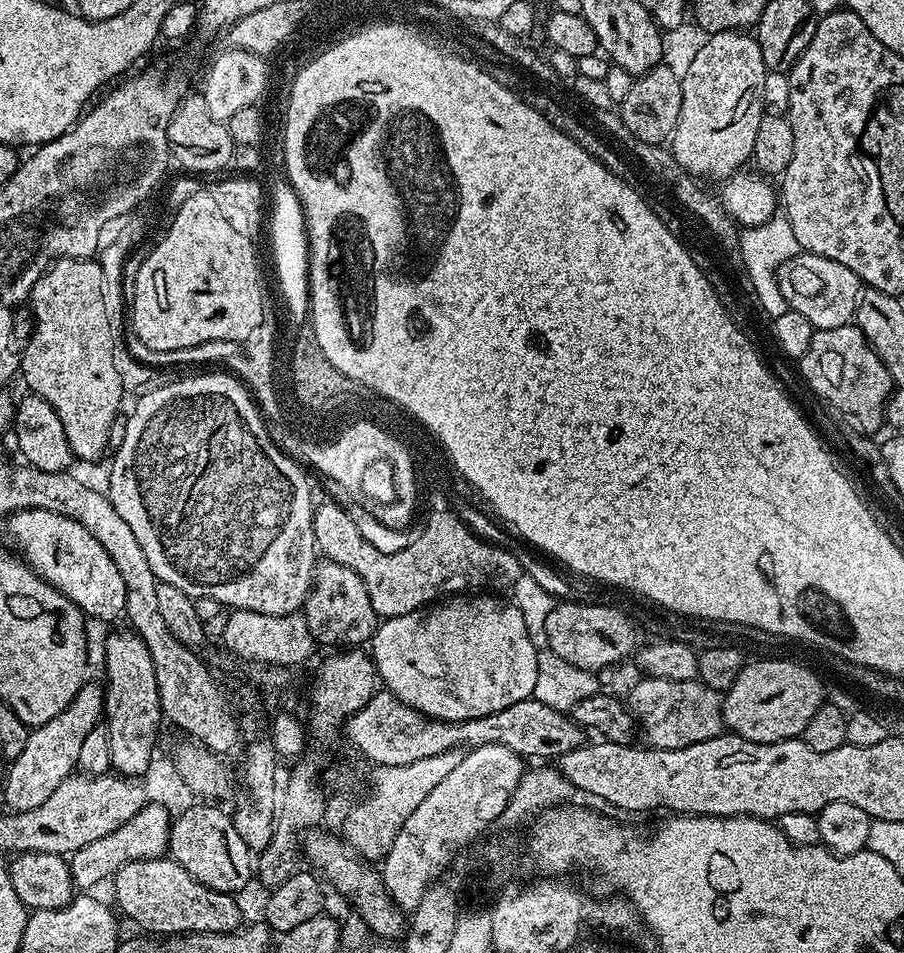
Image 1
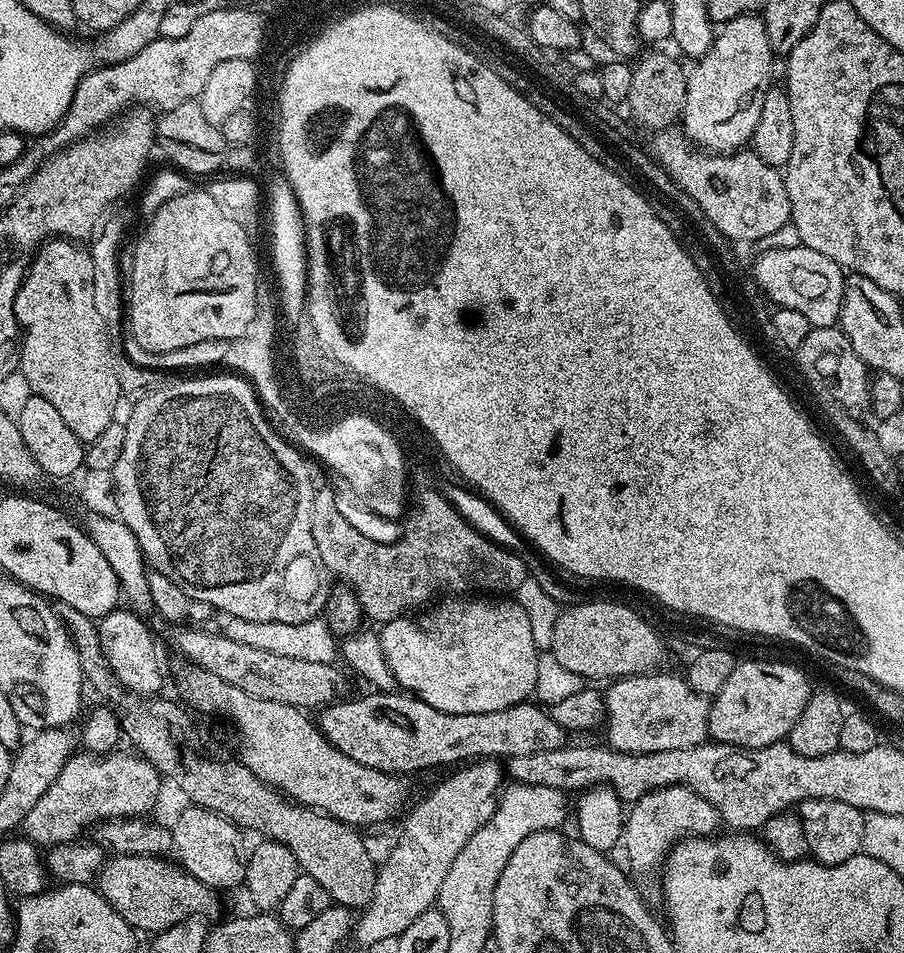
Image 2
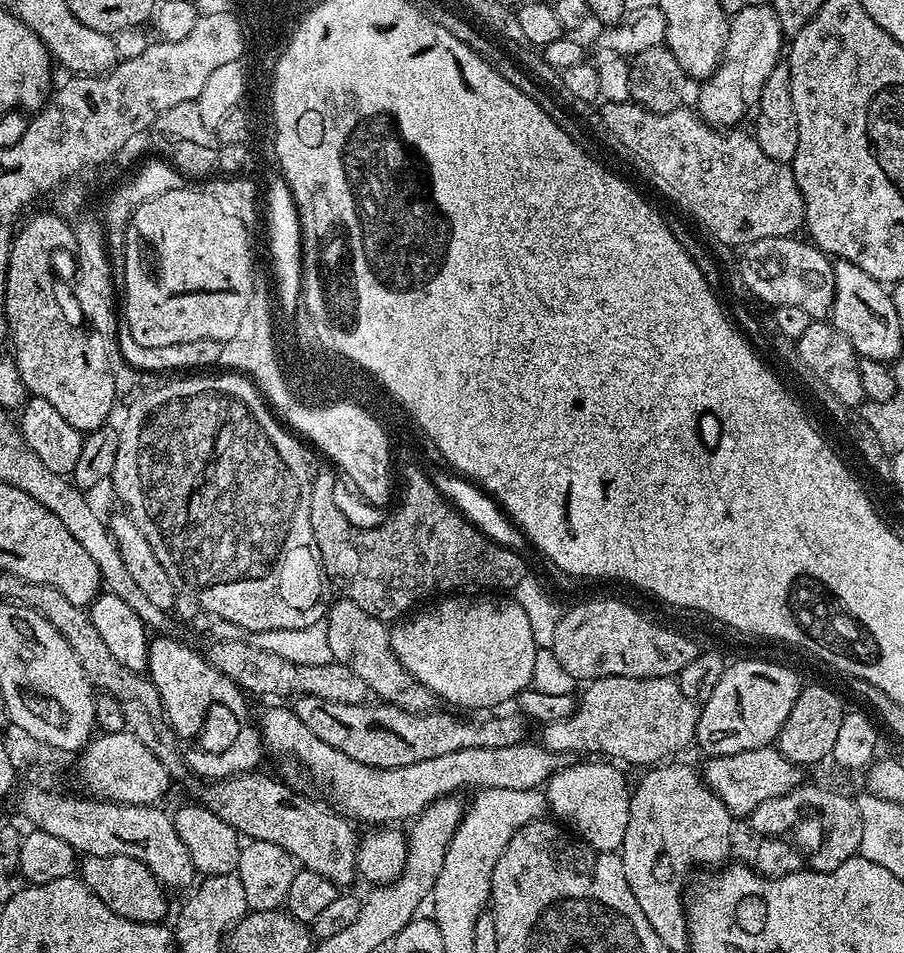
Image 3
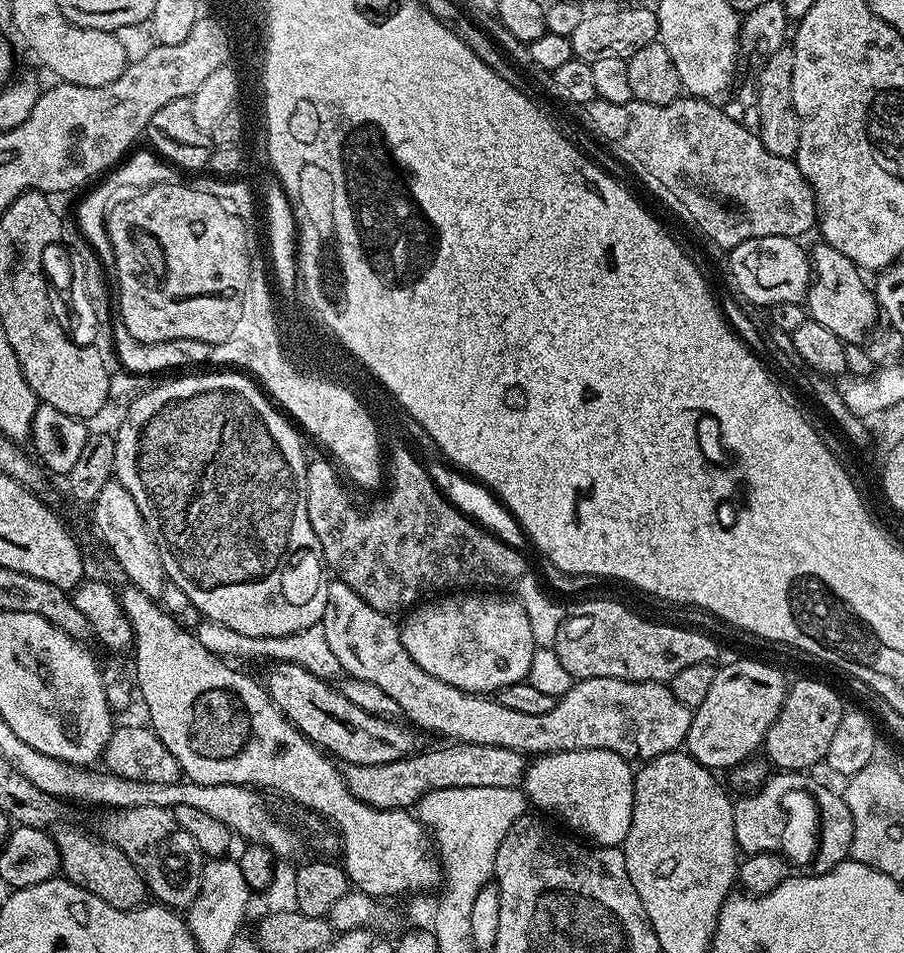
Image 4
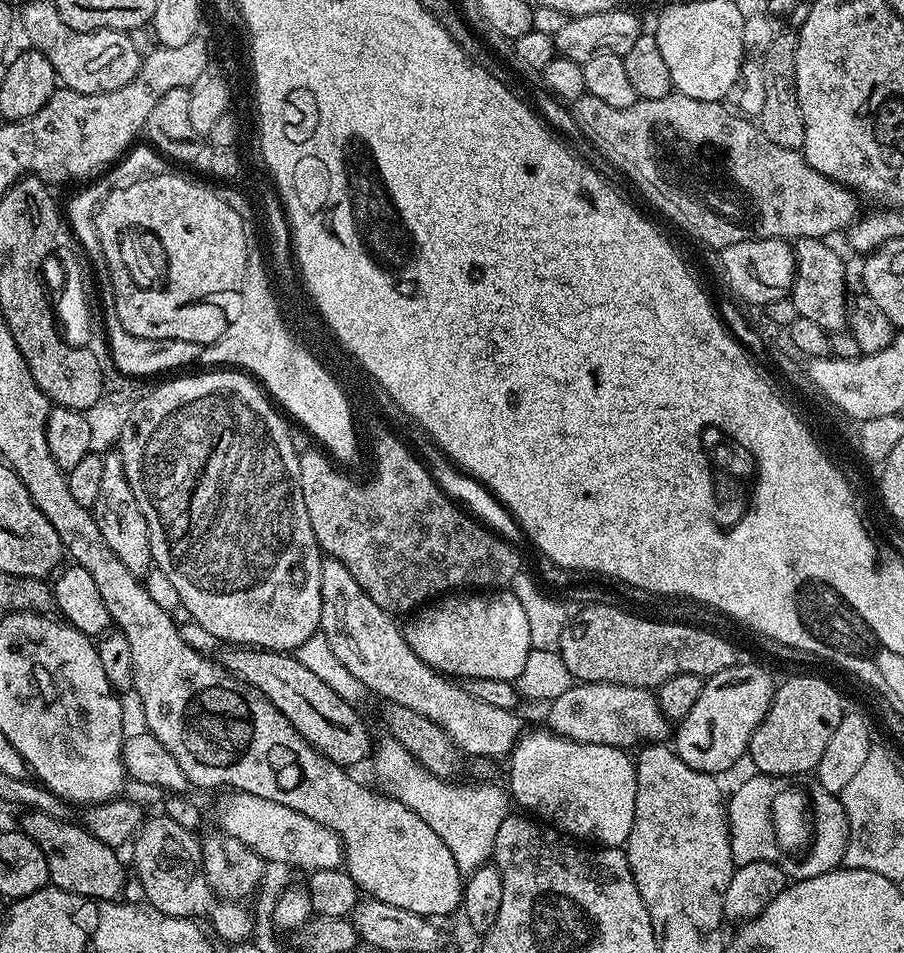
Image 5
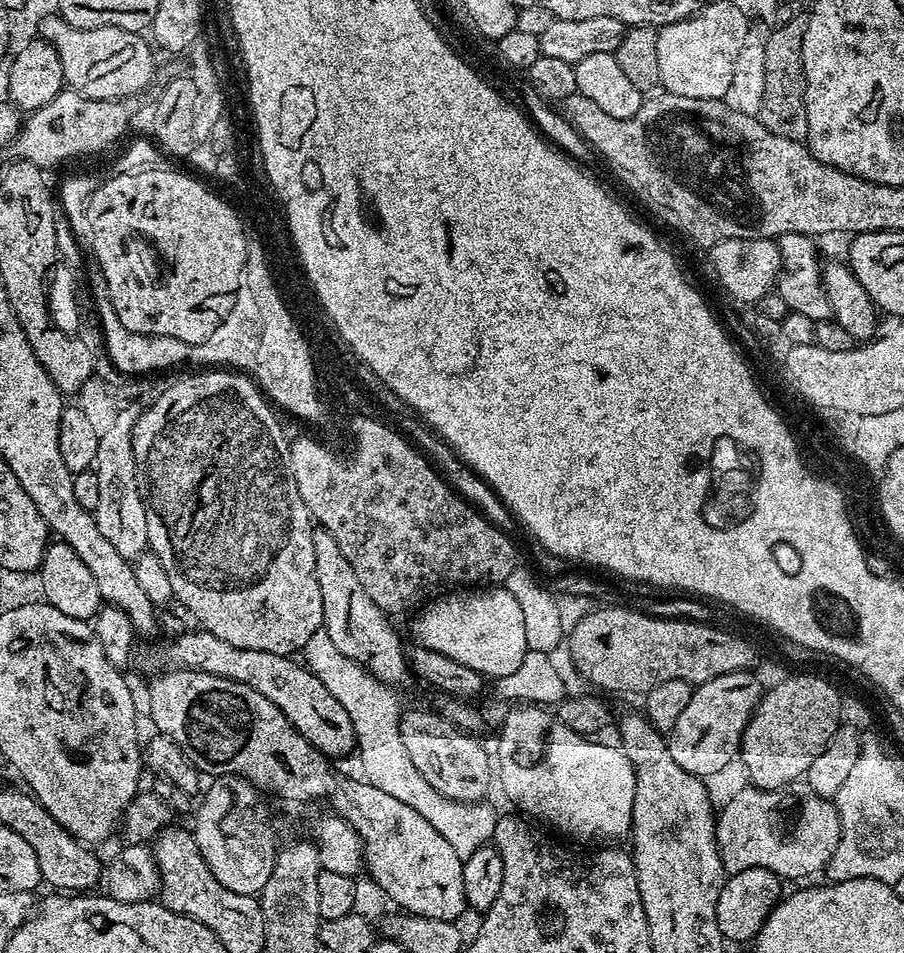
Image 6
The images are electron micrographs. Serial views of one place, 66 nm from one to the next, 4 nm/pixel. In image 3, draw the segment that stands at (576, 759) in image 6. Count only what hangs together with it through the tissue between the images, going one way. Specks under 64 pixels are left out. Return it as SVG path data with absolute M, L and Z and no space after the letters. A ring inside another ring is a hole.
M601 761L574 762L560 769L548 781L544 793L551 812L553 810L558 816L556 818L565 825L571 824L572 830L585 843L600 852L616 852L624 843L631 789L617 765Z

